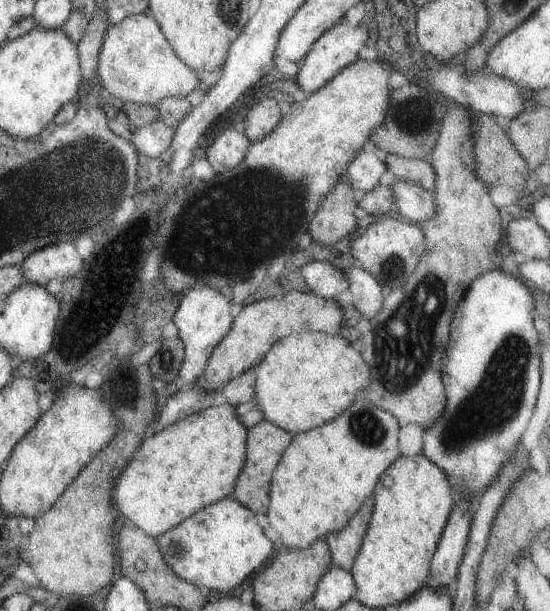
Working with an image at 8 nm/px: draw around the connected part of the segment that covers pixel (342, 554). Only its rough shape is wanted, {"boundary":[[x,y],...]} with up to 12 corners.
{"boundary":[[370,496],[325,536],[331,564],[349,572],[368,526]]}

